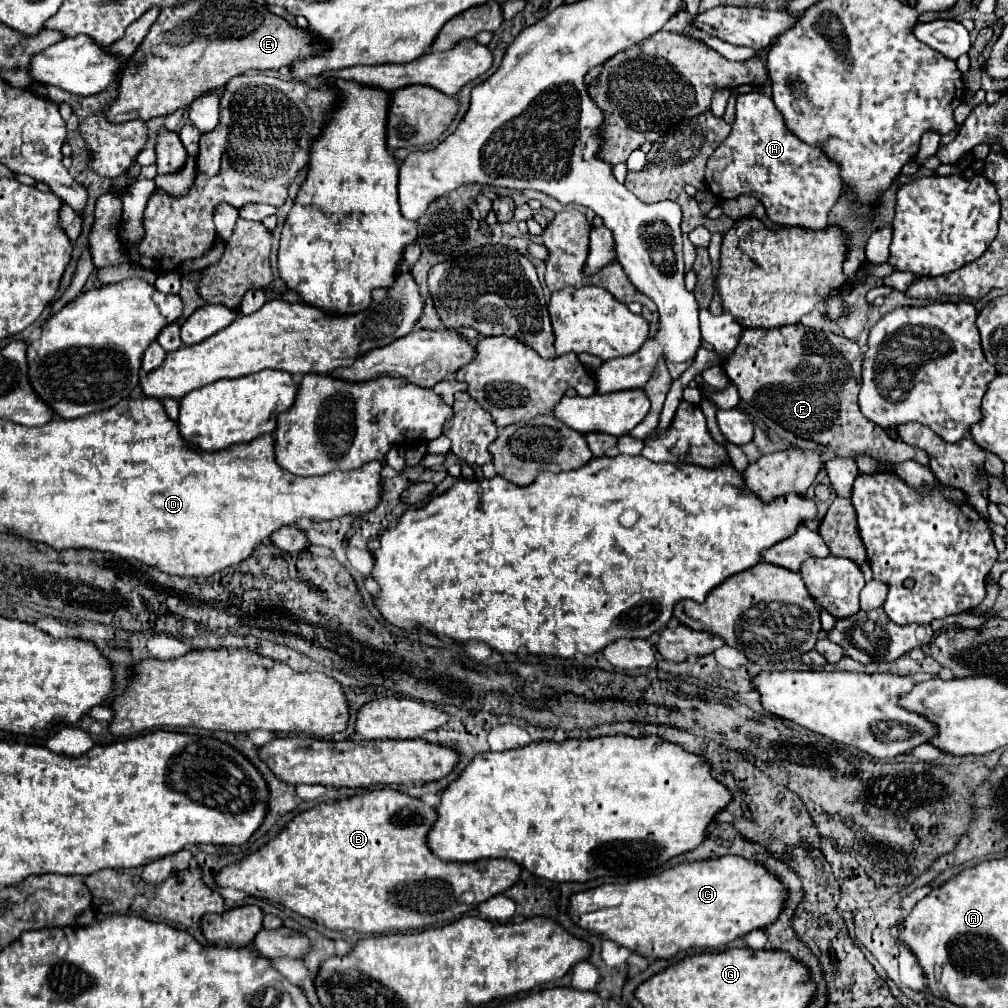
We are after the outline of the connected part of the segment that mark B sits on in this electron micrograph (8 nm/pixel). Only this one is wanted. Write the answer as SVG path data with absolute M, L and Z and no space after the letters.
M379 788L363 796L323 802L297 814L267 846L237 864L225 866L217 876L223 888L237 888L257 898L279 902L297 914L331 930L355 930L359 934L387 934L423 930L449 924L489 898L509 890L521 878L513 860L445 862L427 846L427 834L437 822L437 810L419 798L393 788Z

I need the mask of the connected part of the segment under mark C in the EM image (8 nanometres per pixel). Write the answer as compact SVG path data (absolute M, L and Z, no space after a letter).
M721 856L707 862L685 862L671 870L663 870L657 876L641 878L627 884L603 884L595 890L579 892L571 896L569 916L585 930L593 930L603 938L609 938L631 952L649 958L671 958L687 950L715 950L729 942L747 936L753 930L761 930L773 924L785 908L789 898L787 886L777 874L771 874L763 864L741 856Z

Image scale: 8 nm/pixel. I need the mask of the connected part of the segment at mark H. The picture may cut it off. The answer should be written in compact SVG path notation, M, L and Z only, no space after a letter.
M763 92L737 96L735 122L731 126L731 134L717 146L707 162L707 188L719 200L739 196L757 198L775 224L825 228L829 210L845 190L841 166L829 160L821 148L809 146L793 136L785 120L781 120L781 112L777 112L771 96Z

